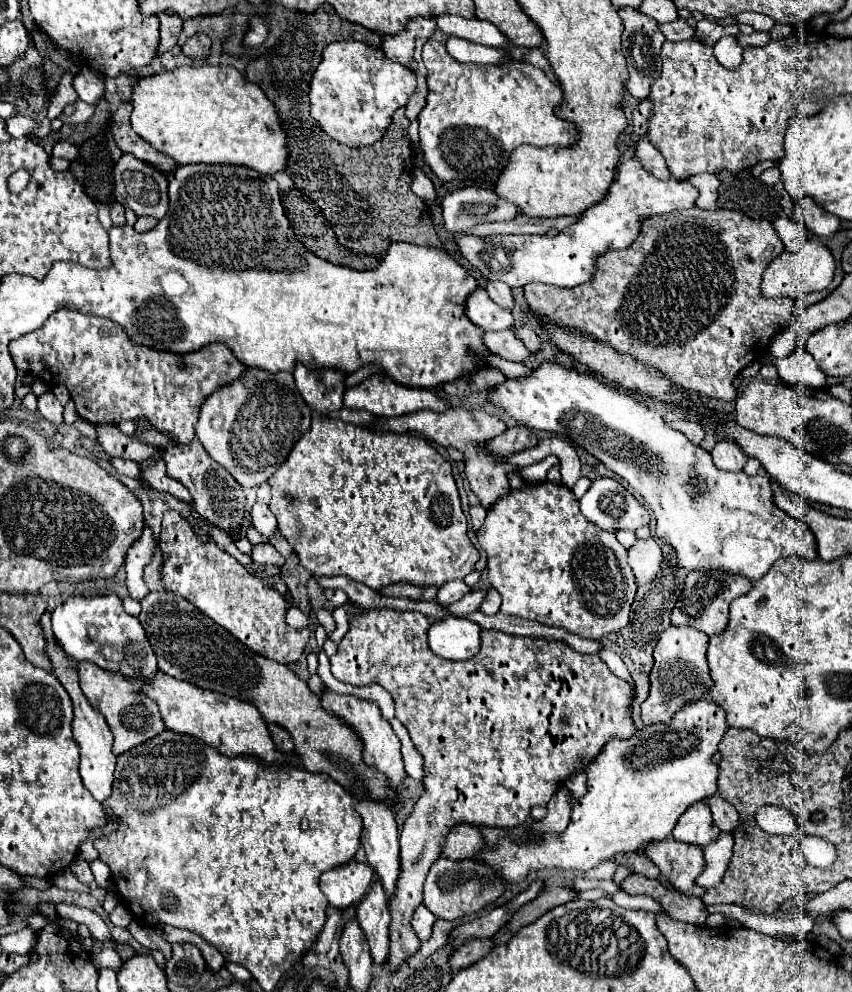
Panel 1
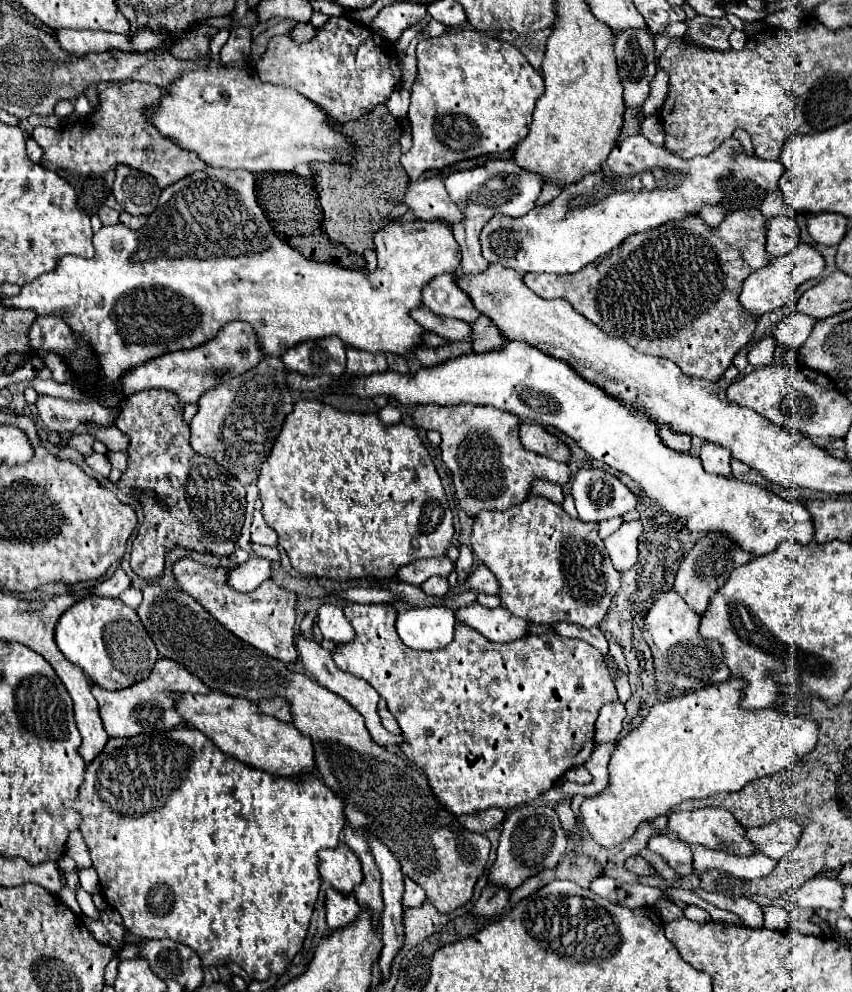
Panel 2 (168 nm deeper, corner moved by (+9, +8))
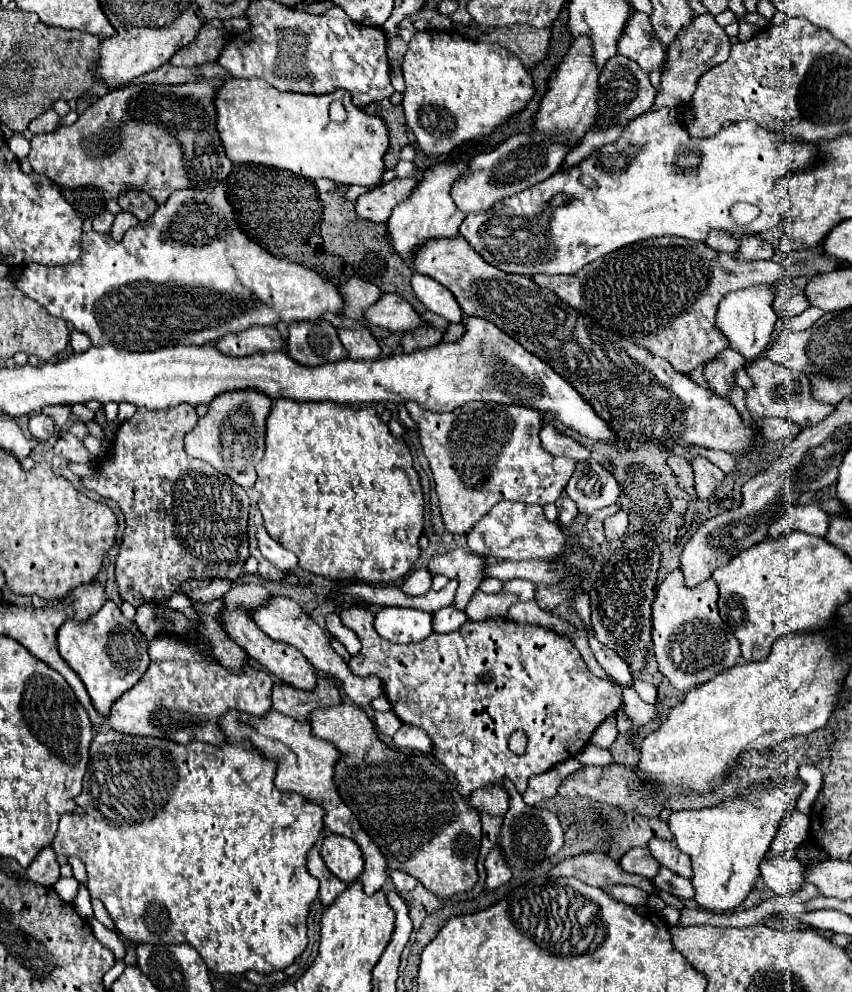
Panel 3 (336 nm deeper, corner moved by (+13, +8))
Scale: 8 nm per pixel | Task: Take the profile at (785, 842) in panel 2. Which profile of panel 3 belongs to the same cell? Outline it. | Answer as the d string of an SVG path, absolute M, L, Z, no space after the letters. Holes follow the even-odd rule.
M796 810L778 828L778 832L770 844L770 852L772 854L784 854L786 850L808 840L808 836L810 836L810 818Z

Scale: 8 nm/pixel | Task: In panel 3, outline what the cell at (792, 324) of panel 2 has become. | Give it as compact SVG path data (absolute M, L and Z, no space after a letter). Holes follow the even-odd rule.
M810 306L810 308L806 308L802 314L798 314L798 316L794 316L792 318L792 322L788 324L788 328L790 330L802 330L802 328L810 328L820 316L822 316L824 312L820 310L820 308L814 308L814 306Z

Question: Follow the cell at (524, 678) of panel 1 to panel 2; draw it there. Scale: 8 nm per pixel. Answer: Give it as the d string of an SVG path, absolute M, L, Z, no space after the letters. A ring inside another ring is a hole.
M348 602L342 610L344 610L344 616L348 618L350 626L354 628L354 640L346 642L346 644L336 644L336 650L332 650L332 660L336 662L336 666L340 670L350 672L356 678L364 678L388 702L388 710L398 720L400 728L402 728L402 736L404 736L404 742L400 744L400 752L404 754L404 758L408 762L412 762L420 770L424 770L436 802L444 810L448 810L450 814L454 814L454 816L474 814L474 812L480 812L480 810L486 810L492 806L508 812L520 804L536 800L540 792L550 790L554 786L554 782L558 778L562 778L570 768L590 760L590 754L594 750L594 722L598 718L598 710L604 704L616 700L618 696L616 696L614 680L610 676L610 670L606 668L602 652L596 652L596 648L592 648L588 642L574 640L574 638L562 638L556 634L528 634L528 636L522 636L520 640L514 640L508 644L496 644L496 642L490 642L486 636L480 636L480 632L476 632L474 628L466 628L466 624L458 622L454 640L452 640L452 644L448 644L448 648L434 650L434 652L422 652L422 650L408 648L398 638L398 634L396 634L398 610L392 604Z

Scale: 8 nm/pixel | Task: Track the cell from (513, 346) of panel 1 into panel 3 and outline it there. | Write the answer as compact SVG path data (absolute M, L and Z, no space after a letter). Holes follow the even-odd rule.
M382 294L372 306L364 310L364 318L370 324L386 328L390 332L408 332L410 328L426 326L426 322L414 312L414 308L396 294Z

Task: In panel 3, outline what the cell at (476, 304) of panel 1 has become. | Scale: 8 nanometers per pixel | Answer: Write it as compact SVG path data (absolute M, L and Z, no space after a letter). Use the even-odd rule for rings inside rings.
M414 272L412 276L412 290L418 296L418 300L434 314L440 314L442 318L446 318L448 322L460 322L462 318L462 310L456 302L456 298L452 296L452 292L448 288L444 288L442 284L438 284L436 280Z

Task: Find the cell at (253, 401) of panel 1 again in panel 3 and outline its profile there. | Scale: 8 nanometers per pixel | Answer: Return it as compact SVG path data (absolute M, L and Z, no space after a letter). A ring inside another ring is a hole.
M226 392L208 404L208 414L198 420L198 426L184 438L186 452L192 458L212 464L218 472L232 478L242 488L250 488L256 482L254 466L264 454L266 416L272 400L260 392Z

